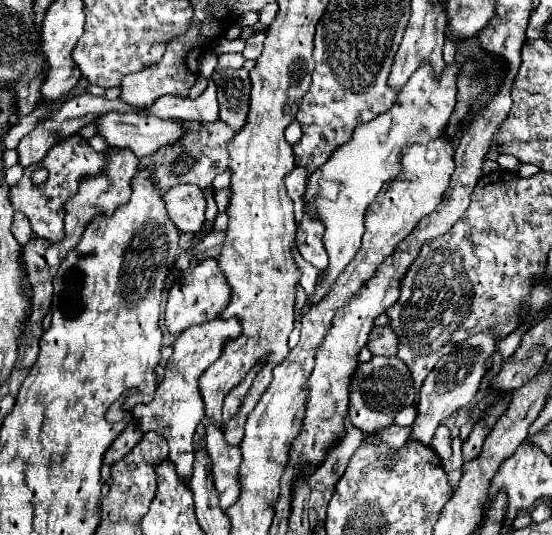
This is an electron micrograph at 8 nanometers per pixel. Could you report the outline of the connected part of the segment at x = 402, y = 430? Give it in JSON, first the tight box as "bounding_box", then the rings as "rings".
{"bounding_box":[365,425,411,449],"rings":[[[391,425],[391,427],[385,427],[383,431],[375,431],[375,435],[367,435],[365,433],[365,439],[371,439],[371,441],[383,441],[387,443],[391,449],[399,449],[407,443],[411,435],[411,427],[399,427],[399,425]]]}

